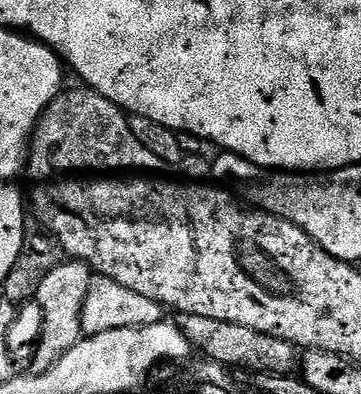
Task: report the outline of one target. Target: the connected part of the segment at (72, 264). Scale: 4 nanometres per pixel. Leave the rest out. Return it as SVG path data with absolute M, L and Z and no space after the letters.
M61 260L55 268L51 268L51 272L47 272L43 284L39 284L35 306L41 309L41 339L38 340L37 351L33 354L32 373L47 372L51 364L55 364L68 350L75 348L77 342L81 341L83 300L87 300L89 285L94 277L93 271L86 262Z

